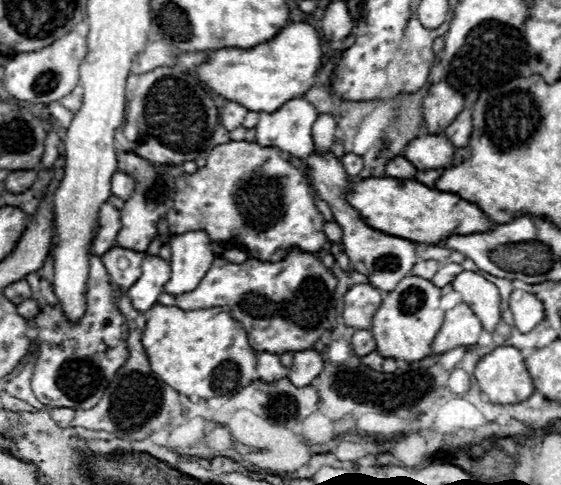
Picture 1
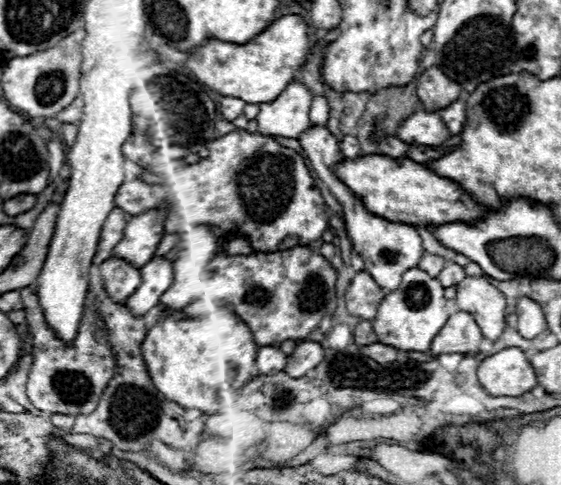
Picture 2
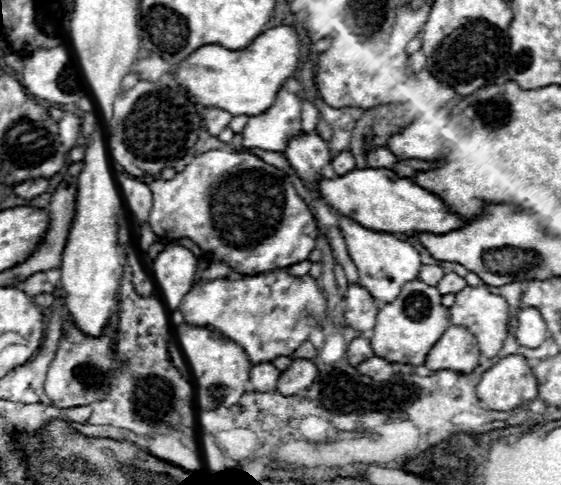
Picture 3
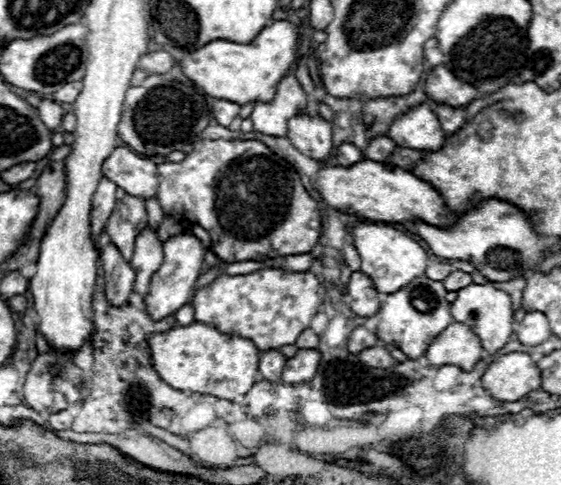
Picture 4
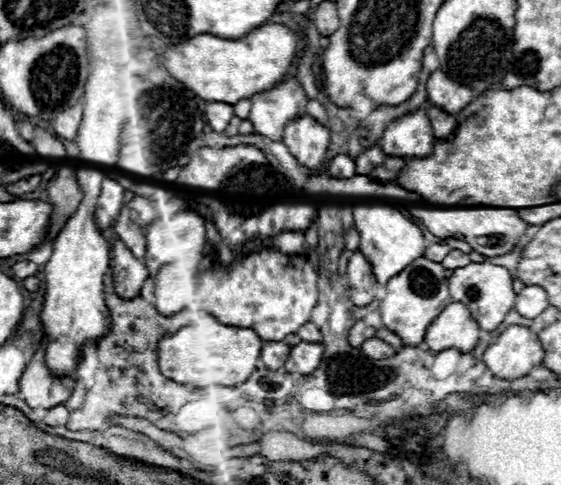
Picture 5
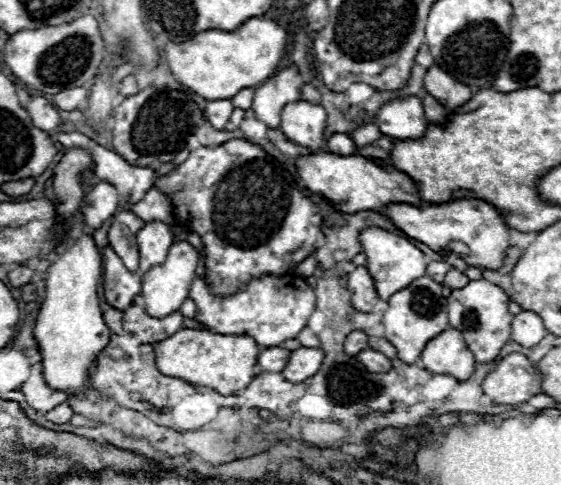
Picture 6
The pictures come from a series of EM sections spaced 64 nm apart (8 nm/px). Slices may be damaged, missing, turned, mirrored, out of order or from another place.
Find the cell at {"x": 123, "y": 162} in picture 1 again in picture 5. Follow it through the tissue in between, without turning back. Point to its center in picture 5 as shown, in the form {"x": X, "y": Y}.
{"x": 137, "y": 216}

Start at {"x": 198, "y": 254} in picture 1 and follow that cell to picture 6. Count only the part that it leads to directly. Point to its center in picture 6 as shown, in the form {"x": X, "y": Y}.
{"x": 166, "y": 287}

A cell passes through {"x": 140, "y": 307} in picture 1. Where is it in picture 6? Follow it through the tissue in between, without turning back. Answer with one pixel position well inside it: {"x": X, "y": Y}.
{"x": 155, "y": 240}

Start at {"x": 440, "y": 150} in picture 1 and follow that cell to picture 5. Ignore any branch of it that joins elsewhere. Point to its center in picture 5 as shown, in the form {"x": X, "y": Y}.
{"x": 410, "y": 136}

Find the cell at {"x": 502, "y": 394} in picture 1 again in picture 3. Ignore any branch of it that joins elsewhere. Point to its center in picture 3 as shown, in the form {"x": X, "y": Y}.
{"x": 510, "y": 384}

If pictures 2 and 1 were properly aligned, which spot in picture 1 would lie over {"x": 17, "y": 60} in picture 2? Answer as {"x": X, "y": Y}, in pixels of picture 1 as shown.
{"x": 19, "y": 53}

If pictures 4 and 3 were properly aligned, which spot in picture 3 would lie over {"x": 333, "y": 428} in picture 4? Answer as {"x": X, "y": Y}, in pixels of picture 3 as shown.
{"x": 329, "y": 437}

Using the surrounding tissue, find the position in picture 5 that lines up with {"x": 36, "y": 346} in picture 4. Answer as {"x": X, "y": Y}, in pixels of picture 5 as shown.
{"x": 43, "y": 326}

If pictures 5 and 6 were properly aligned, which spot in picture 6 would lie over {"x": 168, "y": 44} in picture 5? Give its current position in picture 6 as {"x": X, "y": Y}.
{"x": 176, "y": 45}

